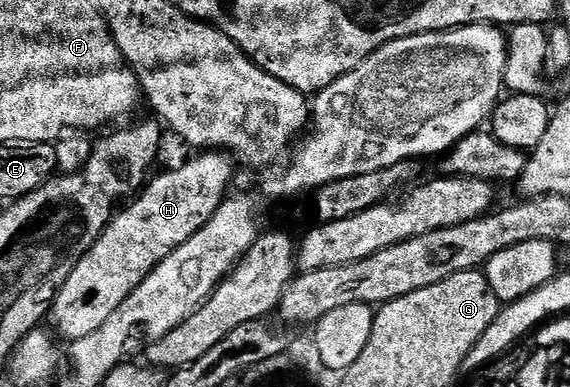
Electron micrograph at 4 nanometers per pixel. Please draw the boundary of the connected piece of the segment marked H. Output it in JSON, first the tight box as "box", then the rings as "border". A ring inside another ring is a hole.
{"box":[48,151,235,342],"border":[[[202,151],[194,155],[191,161],[184,162],[179,169],[170,169],[159,177],[151,176],[145,188],[125,206],[127,209],[123,213],[122,210],[115,212],[100,239],[91,247],[88,255],[76,263],[72,275],[68,275],[48,314],[48,321],[54,324],[53,332],[59,338],[66,337],[65,340],[71,342],[84,339],[84,335],[92,335],[92,331],[99,329],[104,319],[108,319],[108,315],[112,315],[112,311],[116,311],[116,307],[120,307],[120,303],[124,303],[124,299],[128,299],[128,295],[140,287],[142,280],[158,264],[168,259],[176,247],[188,243],[188,239],[192,239],[192,235],[196,235],[196,231],[200,231],[200,227],[204,227],[208,219],[216,215],[222,202],[227,200],[226,188],[234,177],[233,164],[235,162],[225,152]]]}

